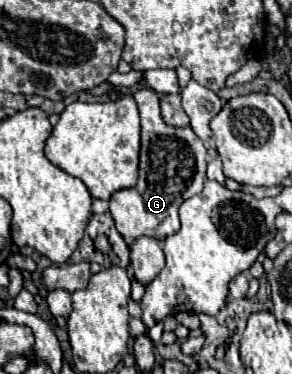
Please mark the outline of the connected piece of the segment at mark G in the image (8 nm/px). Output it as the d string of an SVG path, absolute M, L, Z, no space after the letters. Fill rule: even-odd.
M150 88L134 92L142 120L142 148L140 148L140 180L130 190L118 190L110 198L110 212L116 230L124 240L134 242L142 236L164 240L180 230L178 208L186 198L202 192L206 180L206 148L190 128L168 126L160 116L158 94Z

